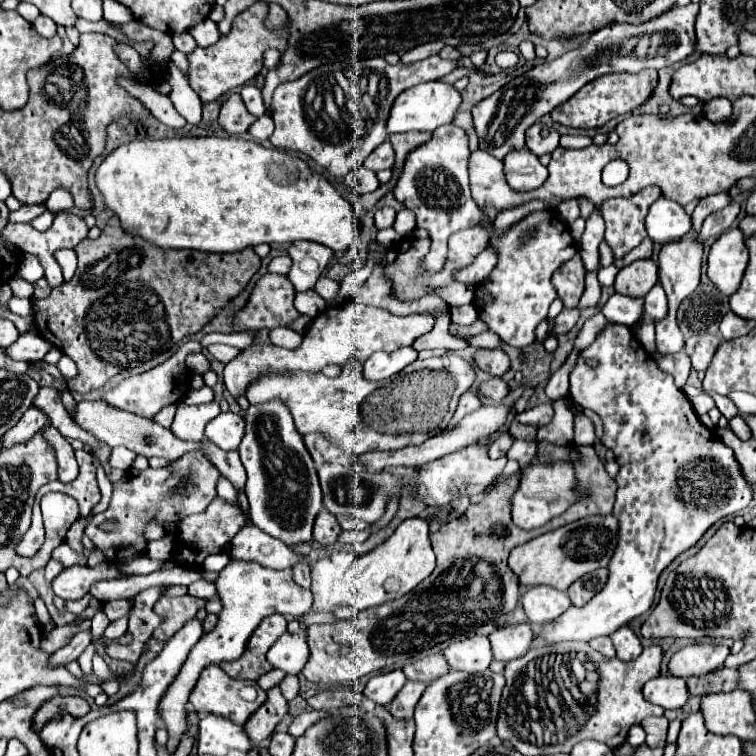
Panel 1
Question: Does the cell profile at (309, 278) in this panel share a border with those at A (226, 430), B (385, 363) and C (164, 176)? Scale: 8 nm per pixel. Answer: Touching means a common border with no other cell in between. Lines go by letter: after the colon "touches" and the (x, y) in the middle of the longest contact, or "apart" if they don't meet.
A: apart
B: apart
C: touches (316, 242)

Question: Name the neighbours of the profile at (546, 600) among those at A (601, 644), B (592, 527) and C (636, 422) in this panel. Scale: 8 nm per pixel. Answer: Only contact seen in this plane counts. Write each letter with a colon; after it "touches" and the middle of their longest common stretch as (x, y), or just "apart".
A: apart
B: touches (546, 585)
C: touches (555, 618)

